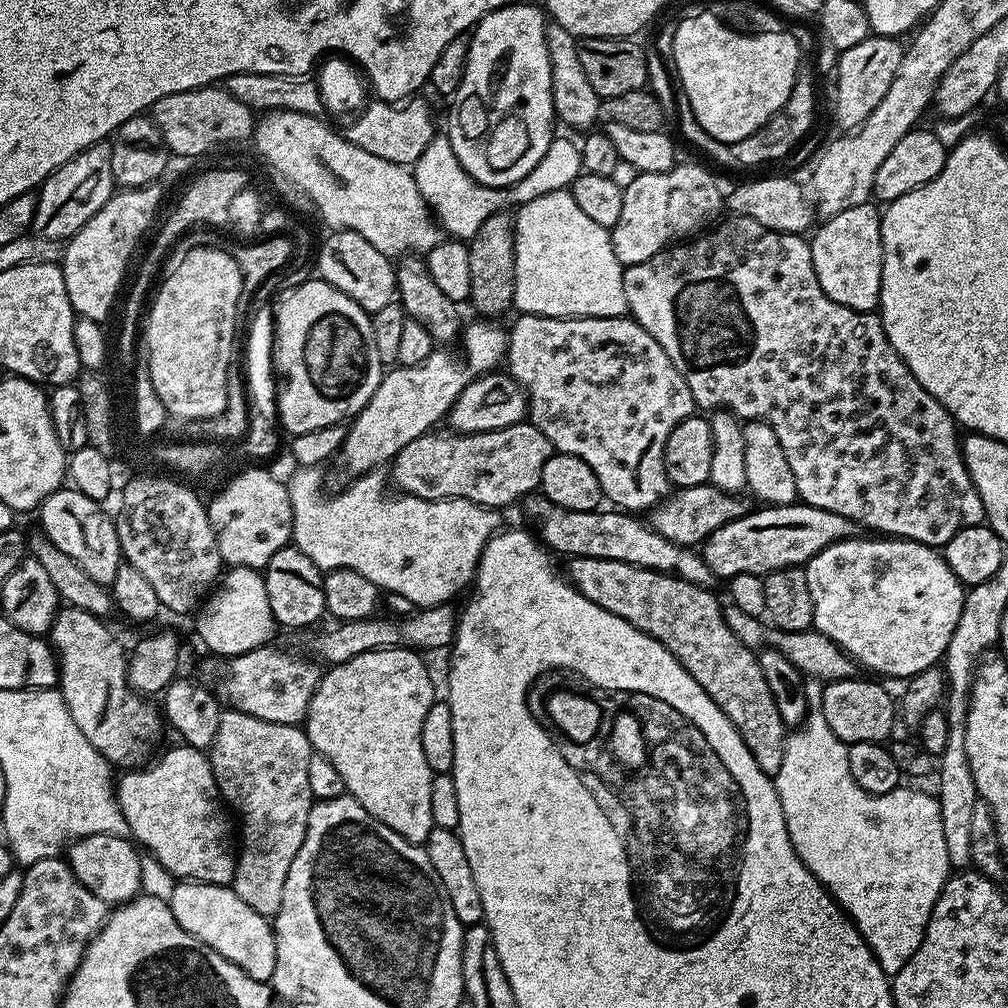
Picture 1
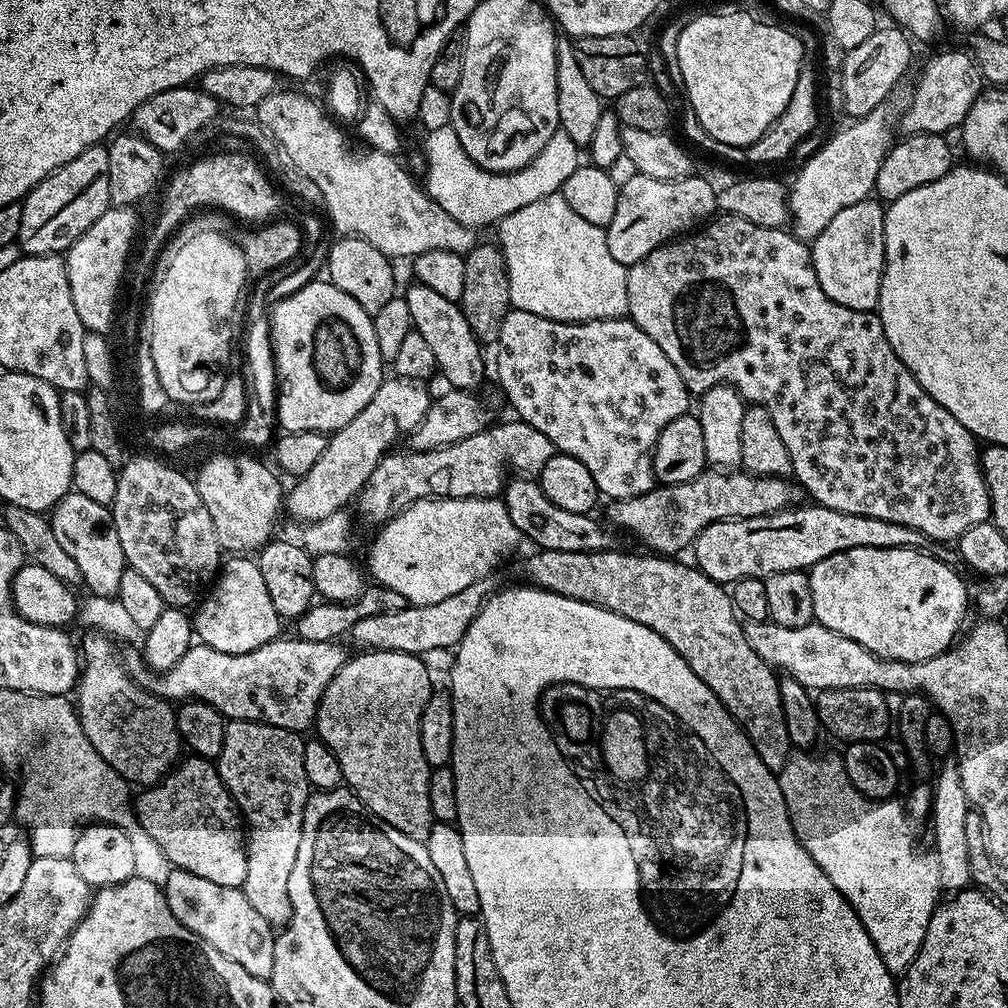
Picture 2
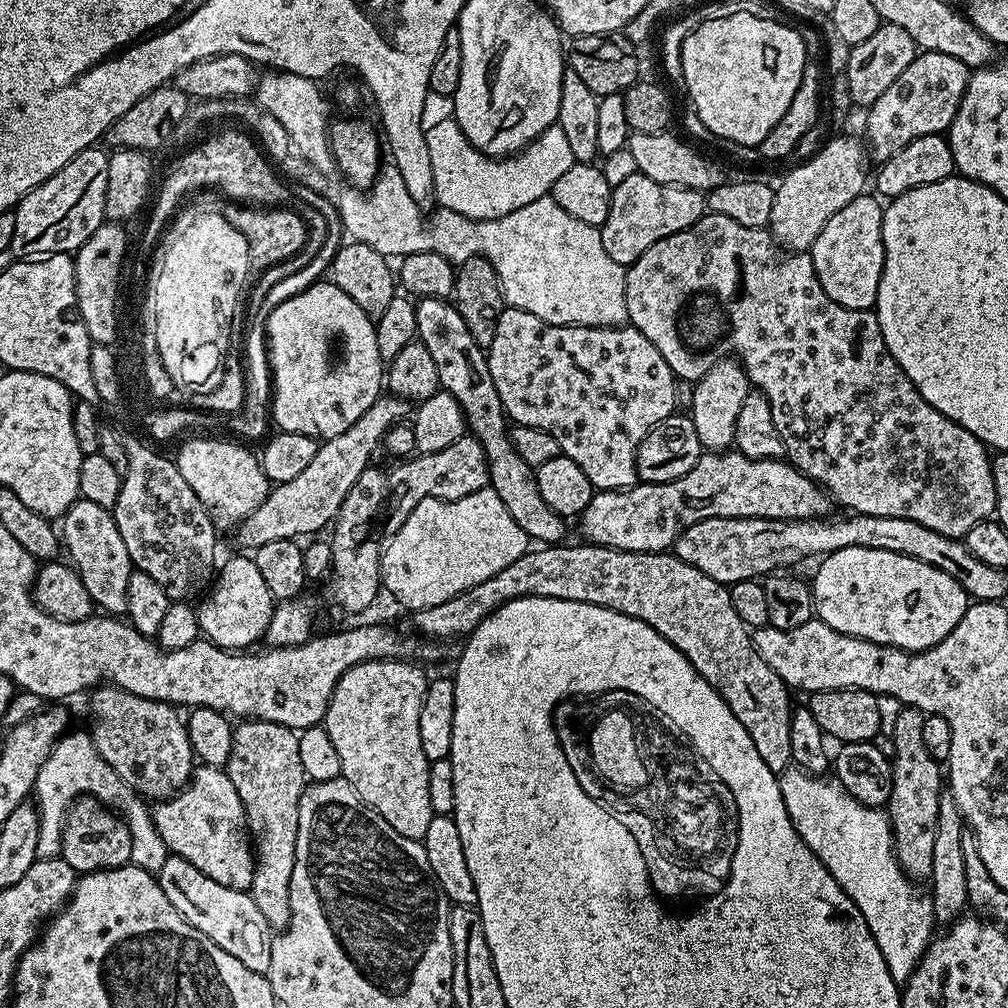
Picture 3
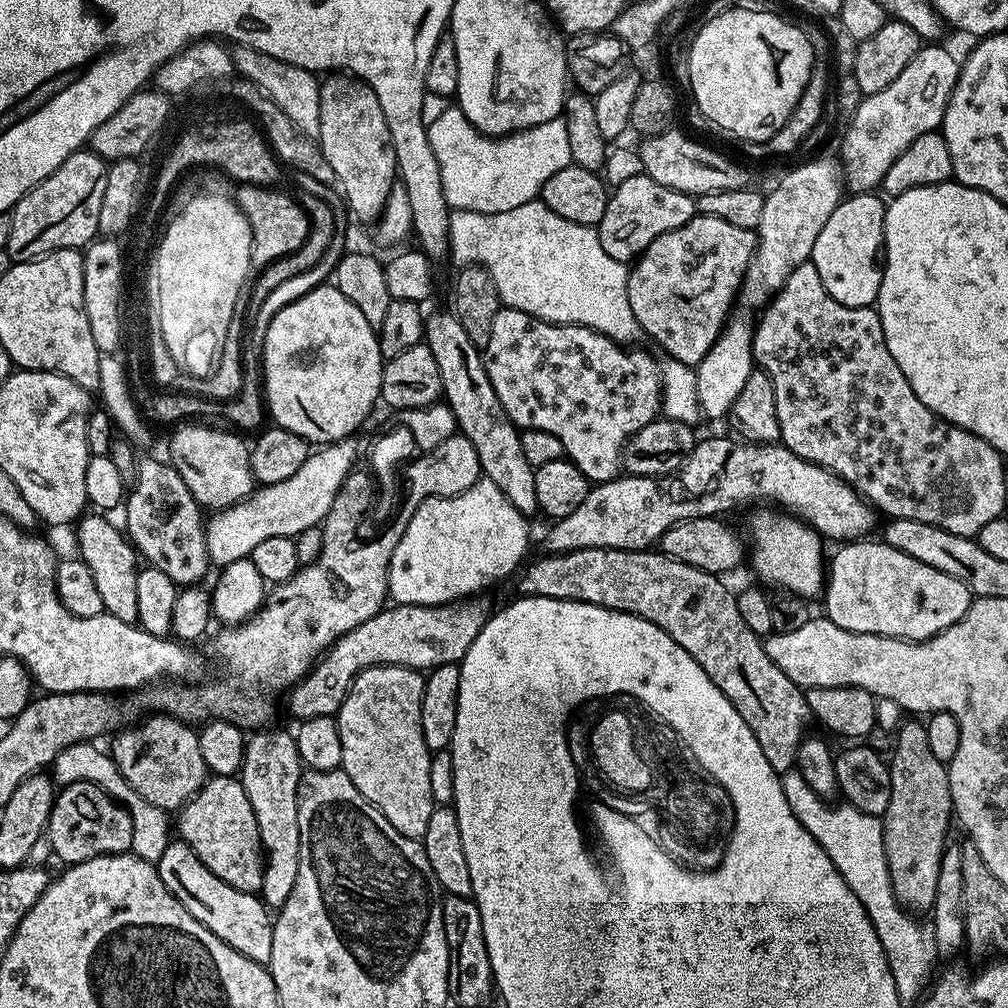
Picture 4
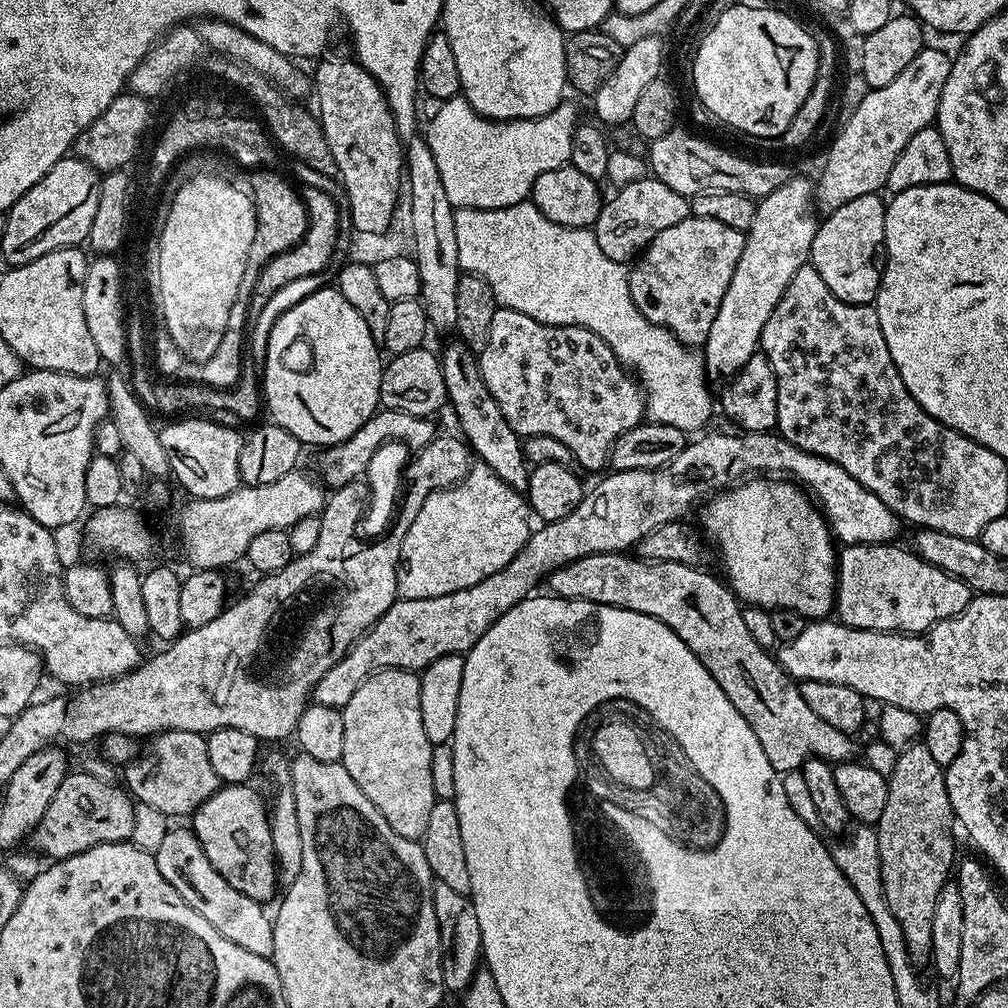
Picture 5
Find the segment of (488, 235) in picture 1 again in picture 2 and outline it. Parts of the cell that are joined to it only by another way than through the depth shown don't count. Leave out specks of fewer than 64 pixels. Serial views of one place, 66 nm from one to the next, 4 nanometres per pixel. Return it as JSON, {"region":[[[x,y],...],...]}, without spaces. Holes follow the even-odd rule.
{"region":[[[477,242],[470,251],[463,253],[463,258],[466,271],[462,285],[462,298],[458,301],[460,309],[466,314],[466,322],[470,322],[470,330],[474,330],[481,345],[495,345],[500,339],[502,322],[506,322],[506,314],[513,309],[510,302],[510,278],[506,270],[504,251],[499,243]]]}

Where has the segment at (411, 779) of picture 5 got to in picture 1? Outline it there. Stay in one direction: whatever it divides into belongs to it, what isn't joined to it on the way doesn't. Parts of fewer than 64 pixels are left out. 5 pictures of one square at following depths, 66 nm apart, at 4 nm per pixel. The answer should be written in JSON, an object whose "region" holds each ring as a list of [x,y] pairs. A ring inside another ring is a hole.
{"region":[[[403,646],[383,648],[350,662],[329,667],[320,677],[314,698],[308,707],[306,731],[315,755],[324,756],[342,774],[344,791],[352,796],[378,822],[390,826],[411,844],[423,845],[434,827],[430,814],[430,786],[433,772],[422,754],[422,721],[426,710],[437,703],[432,676],[419,651]]]}

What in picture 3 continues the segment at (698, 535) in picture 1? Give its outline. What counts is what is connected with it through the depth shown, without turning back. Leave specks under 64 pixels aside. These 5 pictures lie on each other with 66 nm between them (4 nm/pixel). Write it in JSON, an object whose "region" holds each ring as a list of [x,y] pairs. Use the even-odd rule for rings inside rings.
{"region":[[[735,450],[705,451],[694,470],[682,478],[674,478],[674,482],[637,482],[633,488],[593,491],[590,506],[580,513],[578,523],[584,535],[581,537],[590,544],[623,552],[666,552],[675,545],[682,530],[694,526],[694,522],[702,522],[702,518],[818,520],[827,517],[831,508],[834,508],[834,501],[828,491],[798,471],[787,459],[751,460]]]}

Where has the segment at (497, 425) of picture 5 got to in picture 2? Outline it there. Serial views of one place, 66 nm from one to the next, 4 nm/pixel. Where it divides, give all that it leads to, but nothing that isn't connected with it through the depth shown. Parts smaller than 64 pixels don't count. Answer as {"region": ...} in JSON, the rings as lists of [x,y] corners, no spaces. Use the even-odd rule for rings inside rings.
{"region":[[[409,283],[408,292],[403,293],[406,307],[410,310],[412,327],[422,339],[434,350],[436,367],[439,375],[445,376],[453,388],[465,390],[479,389],[479,384],[484,380],[484,352],[474,330],[470,330],[470,322],[466,322],[466,314],[460,309],[459,303],[450,298],[442,298],[430,286]],[[484,351],[484,352],[483,352]],[[523,474],[509,479],[504,485],[502,499],[506,510],[518,526],[525,541],[533,540],[537,549],[566,550],[567,552],[607,552],[613,547],[613,529],[607,523],[595,520],[595,515],[583,512],[574,514],[574,510],[562,510],[554,506],[546,494],[542,494],[539,483]]]}

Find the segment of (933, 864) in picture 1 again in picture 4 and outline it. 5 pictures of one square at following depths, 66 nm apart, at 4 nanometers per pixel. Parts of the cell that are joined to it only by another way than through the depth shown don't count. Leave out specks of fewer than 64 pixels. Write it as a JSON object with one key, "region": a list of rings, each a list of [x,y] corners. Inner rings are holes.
{"region":[[[794,770],[783,773],[780,790],[786,794],[788,811],[795,816],[796,823],[811,834],[822,850],[826,850],[830,862],[834,862],[838,874],[842,874],[846,886],[850,886],[858,902],[862,902],[878,934],[878,942],[882,942],[882,950],[886,954],[890,974],[894,974],[894,986],[898,990],[901,1005],[915,1005],[933,983],[932,963],[938,960],[938,953],[931,927],[927,923],[919,924],[916,921],[919,919],[896,897],[886,862],[883,819],[866,814],[847,802],[823,800],[814,794],[814,790],[810,790],[810,786],[806,786],[802,774]]]}

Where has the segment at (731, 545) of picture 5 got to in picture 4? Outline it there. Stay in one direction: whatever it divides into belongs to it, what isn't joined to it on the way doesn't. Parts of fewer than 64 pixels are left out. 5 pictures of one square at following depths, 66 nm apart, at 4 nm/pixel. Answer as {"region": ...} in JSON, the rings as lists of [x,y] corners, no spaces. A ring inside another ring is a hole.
{"region":[[[760,506],[753,512],[756,512],[752,516],[752,536],[756,539],[756,549],[753,552],[751,549],[750,560],[756,563],[756,572],[765,580],[763,583],[777,584],[777,589],[795,592],[797,596],[819,597],[826,583],[826,544],[820,533],[783,510]]]}

